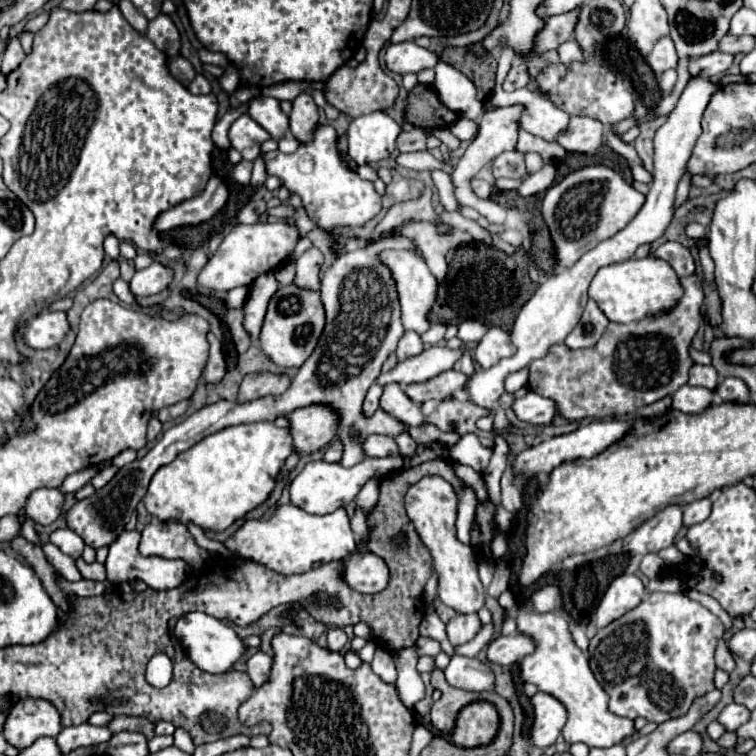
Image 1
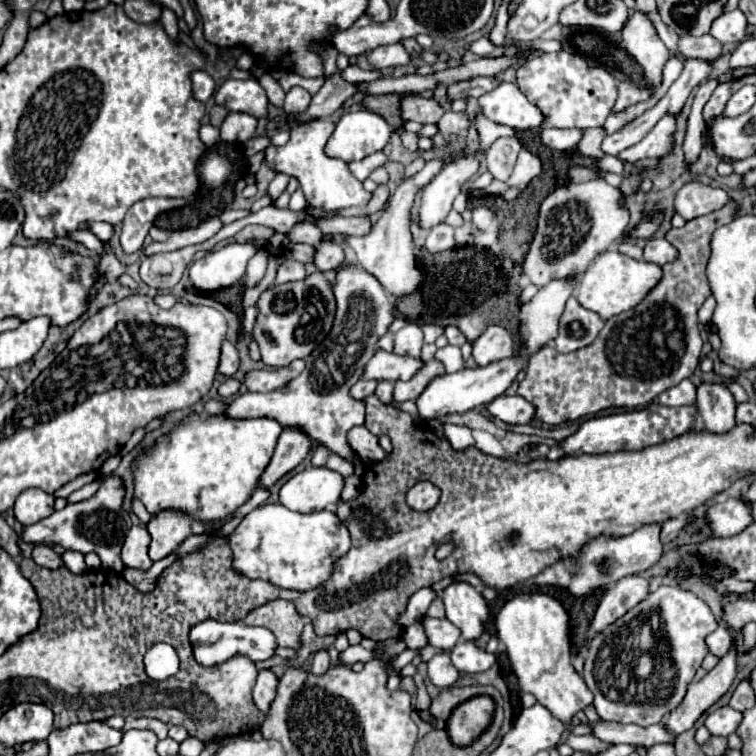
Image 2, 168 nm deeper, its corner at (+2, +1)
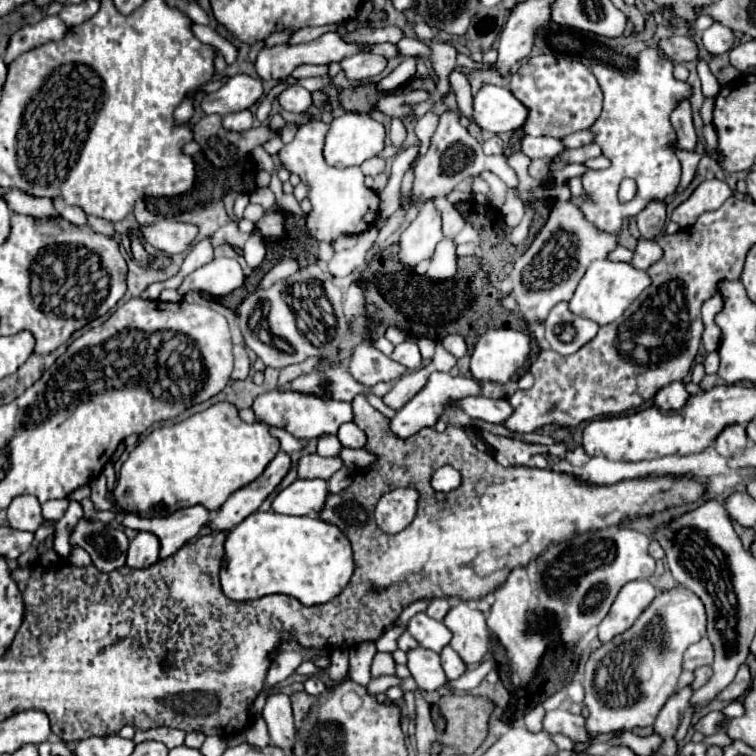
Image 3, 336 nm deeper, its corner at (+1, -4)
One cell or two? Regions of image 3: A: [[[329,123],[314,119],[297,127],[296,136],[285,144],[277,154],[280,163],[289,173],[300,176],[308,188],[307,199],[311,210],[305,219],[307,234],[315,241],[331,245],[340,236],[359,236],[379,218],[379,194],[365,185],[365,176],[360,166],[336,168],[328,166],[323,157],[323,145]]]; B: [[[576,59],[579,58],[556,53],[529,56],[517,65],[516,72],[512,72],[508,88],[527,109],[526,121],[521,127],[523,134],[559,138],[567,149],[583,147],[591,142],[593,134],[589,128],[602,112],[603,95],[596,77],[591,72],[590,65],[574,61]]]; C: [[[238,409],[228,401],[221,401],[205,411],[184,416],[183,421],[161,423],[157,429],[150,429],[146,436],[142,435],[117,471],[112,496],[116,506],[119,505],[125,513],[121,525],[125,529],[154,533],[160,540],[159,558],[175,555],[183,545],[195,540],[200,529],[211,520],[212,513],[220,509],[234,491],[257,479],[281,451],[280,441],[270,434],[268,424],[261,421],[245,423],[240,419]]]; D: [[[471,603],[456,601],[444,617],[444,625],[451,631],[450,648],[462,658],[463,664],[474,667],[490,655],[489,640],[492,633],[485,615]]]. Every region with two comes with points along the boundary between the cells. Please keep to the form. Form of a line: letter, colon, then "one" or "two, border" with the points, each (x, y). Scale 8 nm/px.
A: one
B: two, border (588, 130), (577, 130), (559, 138)
C: two, border (212, 512), (203, 504), (194, 504), (160, 517), (145, 518), (132, 512), (125, 514)
D: one

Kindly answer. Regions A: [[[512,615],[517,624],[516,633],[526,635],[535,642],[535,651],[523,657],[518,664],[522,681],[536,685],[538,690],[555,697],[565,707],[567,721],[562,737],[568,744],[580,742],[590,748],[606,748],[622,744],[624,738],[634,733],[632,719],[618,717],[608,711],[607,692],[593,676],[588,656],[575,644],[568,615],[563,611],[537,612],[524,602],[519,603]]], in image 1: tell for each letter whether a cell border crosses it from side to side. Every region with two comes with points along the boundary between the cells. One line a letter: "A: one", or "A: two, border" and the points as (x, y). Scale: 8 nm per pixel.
A: one

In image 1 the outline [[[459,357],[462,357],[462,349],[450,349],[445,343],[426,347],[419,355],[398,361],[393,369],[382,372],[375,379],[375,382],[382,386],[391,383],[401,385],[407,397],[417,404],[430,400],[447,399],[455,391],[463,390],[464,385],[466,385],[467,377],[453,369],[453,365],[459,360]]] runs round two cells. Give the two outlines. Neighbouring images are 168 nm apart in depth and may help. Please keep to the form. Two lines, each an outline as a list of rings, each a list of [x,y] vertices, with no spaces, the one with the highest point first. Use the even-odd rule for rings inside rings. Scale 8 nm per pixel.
[[[445,343],[426,347],[419,355],[398,361],[393,369],[382,372],[375,382],[382,386],[397,383],[403,388],[410,383],[424,383],[453,368],[459,357],[462,357],[462,349],[450,349]]]
[[[451,368],[424,383],[410,383],[404,387],[404,391],[411,401],[422,404],[430,400],[451,397],[455,391],[463,390],[466,381],[467,377],[463,373]]]

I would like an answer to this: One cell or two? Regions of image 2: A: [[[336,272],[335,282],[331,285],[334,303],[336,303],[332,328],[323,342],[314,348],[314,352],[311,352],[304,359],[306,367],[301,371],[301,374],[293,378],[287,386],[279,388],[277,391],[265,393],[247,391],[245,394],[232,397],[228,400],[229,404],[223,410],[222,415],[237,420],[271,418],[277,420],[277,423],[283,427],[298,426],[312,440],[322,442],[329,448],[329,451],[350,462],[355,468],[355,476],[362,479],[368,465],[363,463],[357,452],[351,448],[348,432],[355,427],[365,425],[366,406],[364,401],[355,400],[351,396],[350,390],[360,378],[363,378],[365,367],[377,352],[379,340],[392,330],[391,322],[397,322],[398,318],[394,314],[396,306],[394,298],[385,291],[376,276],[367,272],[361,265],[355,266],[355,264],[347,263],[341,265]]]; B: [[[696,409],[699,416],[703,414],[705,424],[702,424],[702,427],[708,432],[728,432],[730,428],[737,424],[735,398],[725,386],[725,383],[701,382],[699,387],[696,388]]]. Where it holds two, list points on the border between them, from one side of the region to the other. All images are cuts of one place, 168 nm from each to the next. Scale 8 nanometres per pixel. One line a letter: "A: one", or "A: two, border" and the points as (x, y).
A: one
B: one

